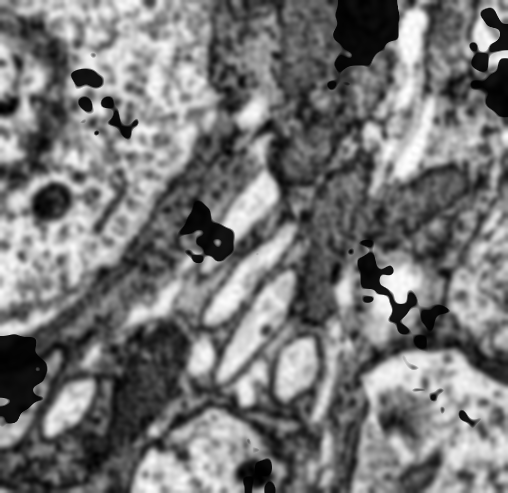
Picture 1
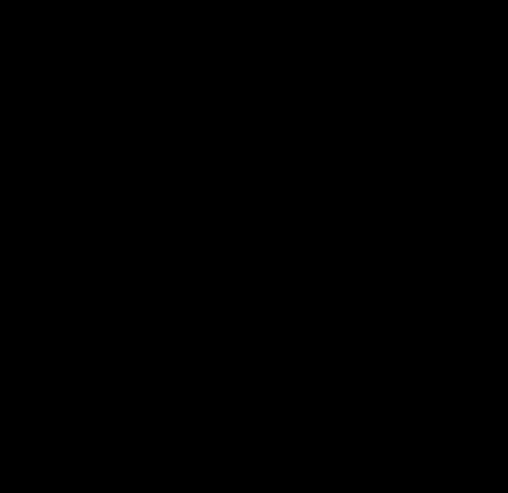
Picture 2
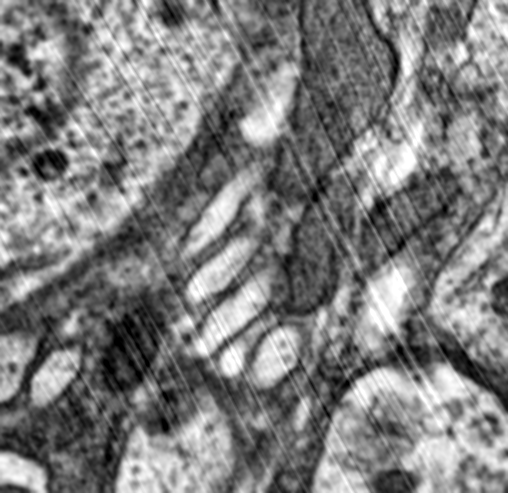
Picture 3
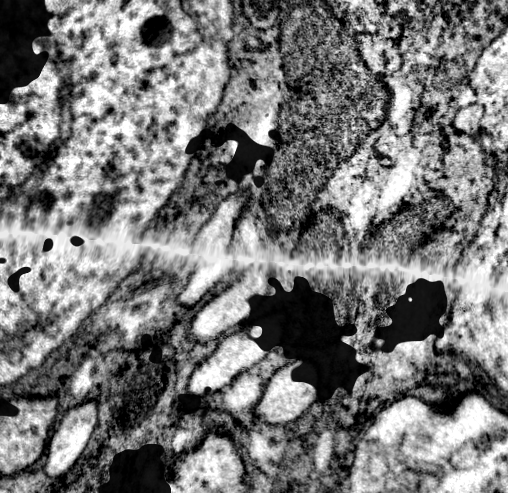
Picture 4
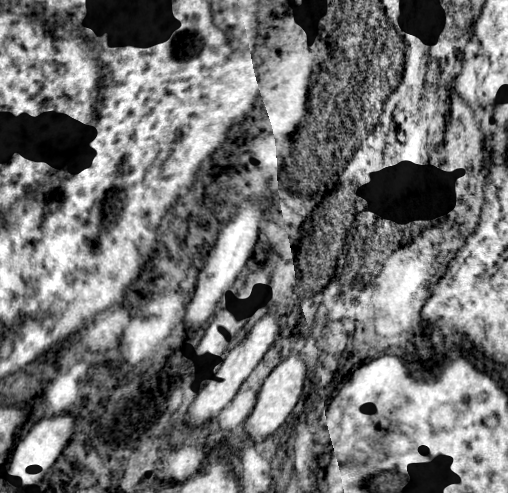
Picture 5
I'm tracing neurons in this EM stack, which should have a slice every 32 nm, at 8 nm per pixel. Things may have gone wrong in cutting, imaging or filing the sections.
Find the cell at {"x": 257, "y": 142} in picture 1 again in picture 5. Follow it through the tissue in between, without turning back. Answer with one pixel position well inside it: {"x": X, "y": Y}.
{"x": 234, "y": 248}

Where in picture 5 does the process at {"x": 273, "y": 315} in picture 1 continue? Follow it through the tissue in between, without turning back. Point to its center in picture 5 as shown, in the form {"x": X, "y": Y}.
{"x": 216, "y": 395}

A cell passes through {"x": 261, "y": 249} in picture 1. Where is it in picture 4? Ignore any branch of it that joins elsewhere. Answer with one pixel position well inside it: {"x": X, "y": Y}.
{"x": 227, "y": 310}

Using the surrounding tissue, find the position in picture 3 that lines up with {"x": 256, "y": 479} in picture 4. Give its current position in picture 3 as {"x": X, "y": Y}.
{"x": 240, "y": 451}

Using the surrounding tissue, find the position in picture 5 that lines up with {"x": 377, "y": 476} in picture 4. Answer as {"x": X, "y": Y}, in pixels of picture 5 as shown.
{"x": 346, "y": 436}

